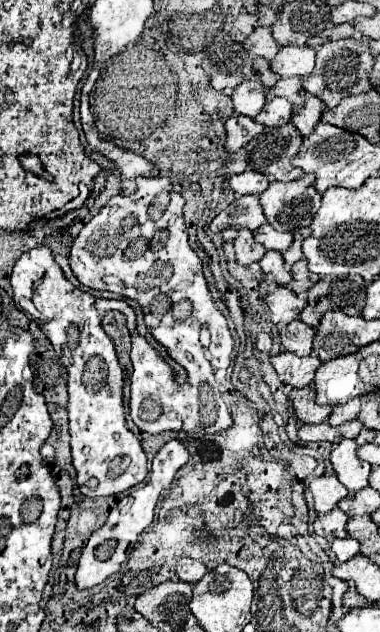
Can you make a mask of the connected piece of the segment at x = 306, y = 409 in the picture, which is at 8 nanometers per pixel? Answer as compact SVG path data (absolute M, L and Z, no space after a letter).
M309 386L299 388L299 390L293 388L287 398L289 398L289 402L295 410L297 420L301 420L305 424L321 424L331 414L331 406L315 404L315 390L309 388Z

